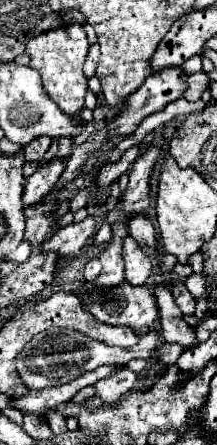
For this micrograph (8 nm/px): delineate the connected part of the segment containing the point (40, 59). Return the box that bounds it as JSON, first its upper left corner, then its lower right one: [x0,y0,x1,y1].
[26,23,88,115]

